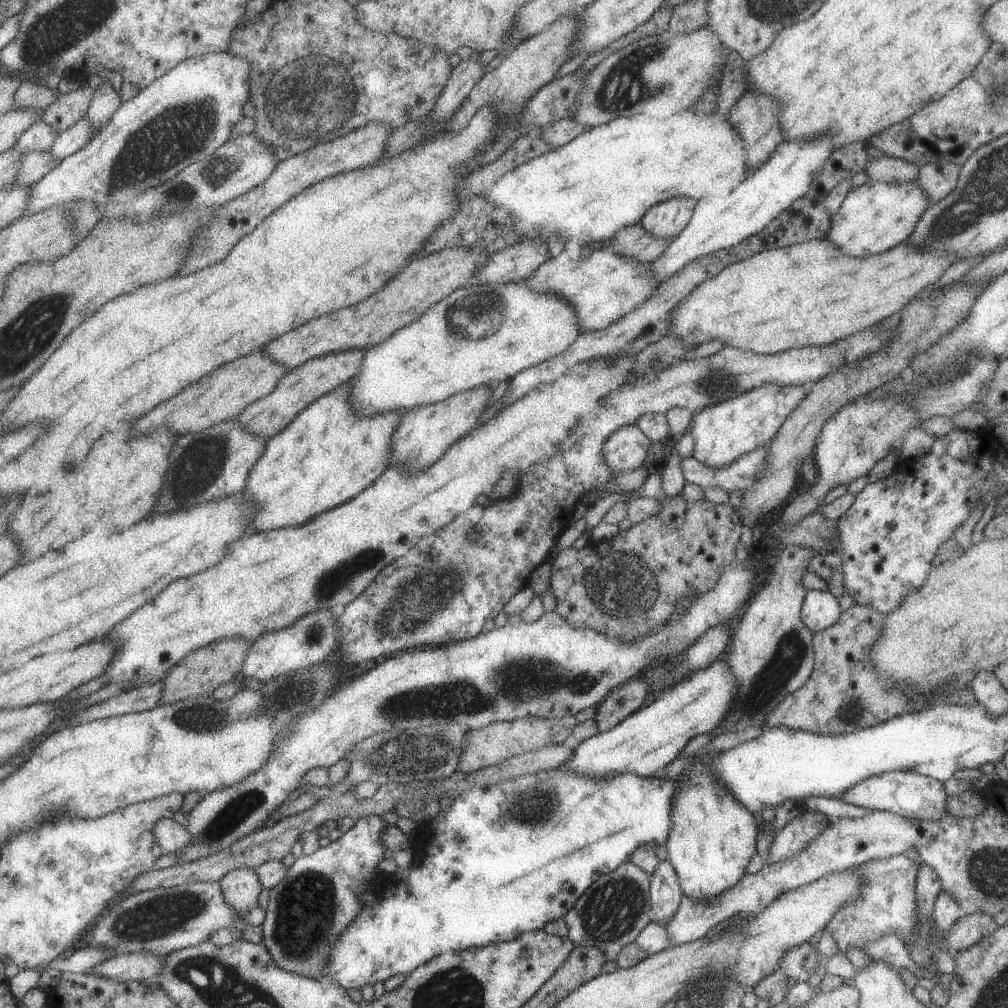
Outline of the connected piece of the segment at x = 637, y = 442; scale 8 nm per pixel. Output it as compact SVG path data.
M625 425L615 429L602 444L606 465L615 473L630 471L644 464L652 442L637 428Z

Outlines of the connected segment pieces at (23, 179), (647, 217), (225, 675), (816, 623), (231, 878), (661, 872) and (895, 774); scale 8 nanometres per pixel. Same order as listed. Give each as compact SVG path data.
M49 151L25 152L19 161L19 170L13 185L32 186L59 164Z
M687 197L659 201L643 213L639 224L657 238L676 237L687 226L695 203Z
M241 637L220 638L187 654L164 676L160 704L171 704L187 697L209 696L220 684L240 679L241 665L251 643L251 639Z
M806 590L800 608L800 621L812 633L835 624L840 614L837 599L828 590Z
M251 869L229 871L218 880L218 885L225 904L238 915L255 908L262 889L255 871Z
M665 859L658 861L650 876L650 916L651 922L663 924L678 910L682 893L678 876L673 866Z
M889 771L858 780L835 799L869 811L887 811L903 818L936 821L947 815L946 795L943 783L934 778L913 771Z

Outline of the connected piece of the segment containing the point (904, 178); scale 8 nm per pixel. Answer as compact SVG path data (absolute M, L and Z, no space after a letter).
M895 157L866 158L864 172L868 181L901 184L911 182L918 176L918 167Z

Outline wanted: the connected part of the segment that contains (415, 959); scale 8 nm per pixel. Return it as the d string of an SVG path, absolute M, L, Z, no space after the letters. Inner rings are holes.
M534 769L525 775L519 775L514 779L498 782L486 789L474 788L463 791L456 796L447 810L440 810L431 821L433 838L429 840L427 852L417 854L410 862L409 872L403 874L399 880L399 894L389 898L379 898L375 905L362 908L362 911L349 923L349 926L338 936L337 942L332 946L330 959L323 968L321 974L328 976L343 987L360 988L363 984L373 985L375 982L383 982L394 974L406 974L415 966L427 962L431 956L442 952L461 952L467 948L486 947L487 944L497 944L511 940L521 933L543 929L550 920L562 917L576 901L576 898L598 876L611 872L618 864L624 863L630 854L641 844L651 845L653 848L665 844L670 831L671 797L678 787L679 777L675 781L638 777L633 773L615 775L610 779L596 779L576 775L569 771L559 769Z

